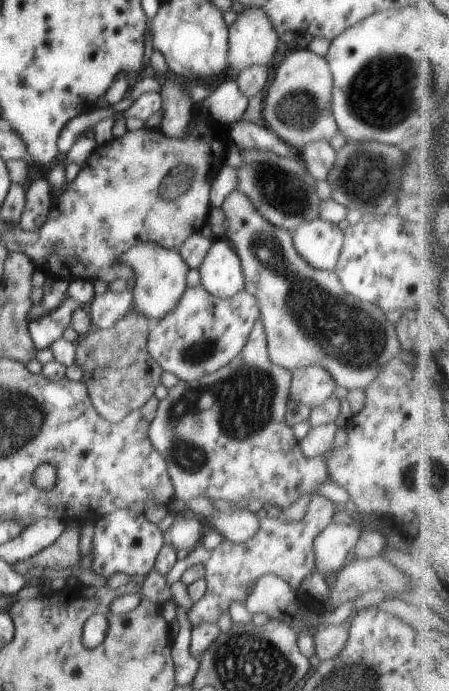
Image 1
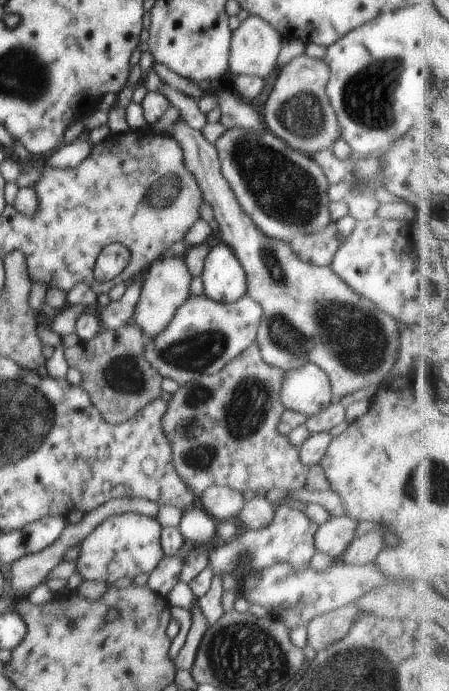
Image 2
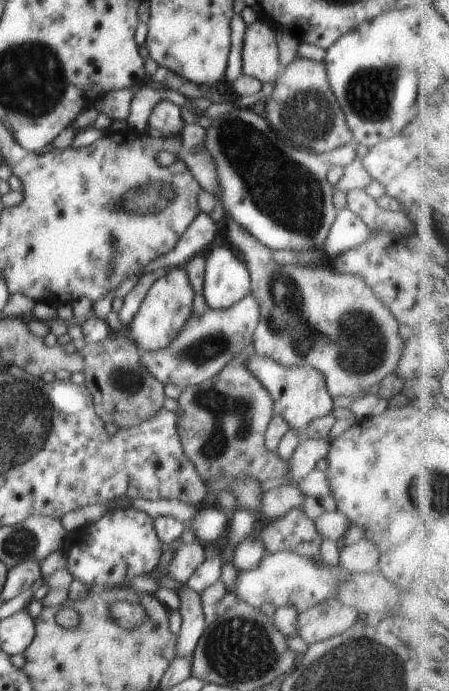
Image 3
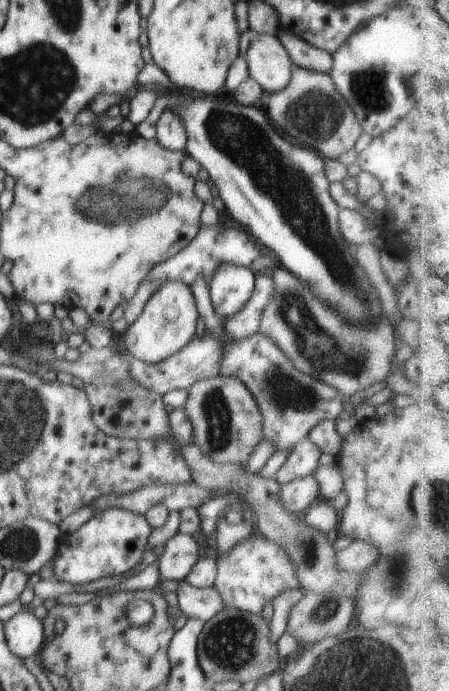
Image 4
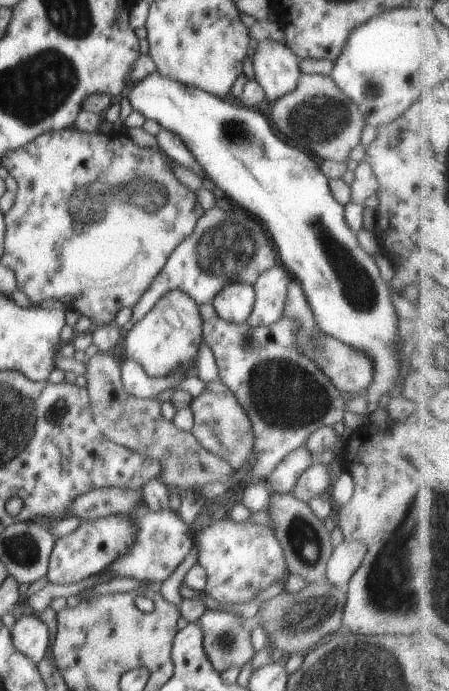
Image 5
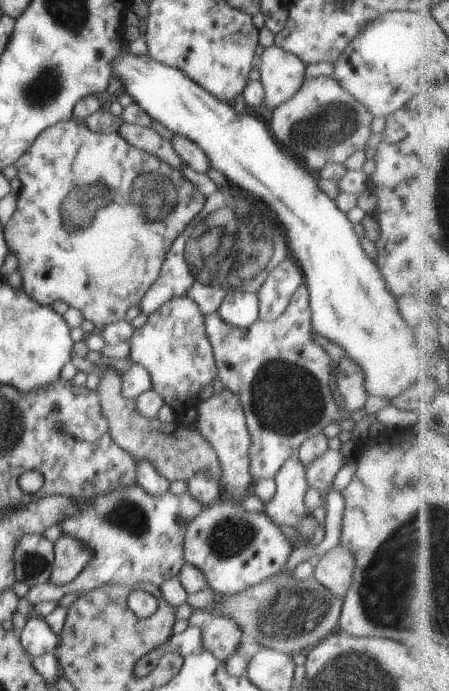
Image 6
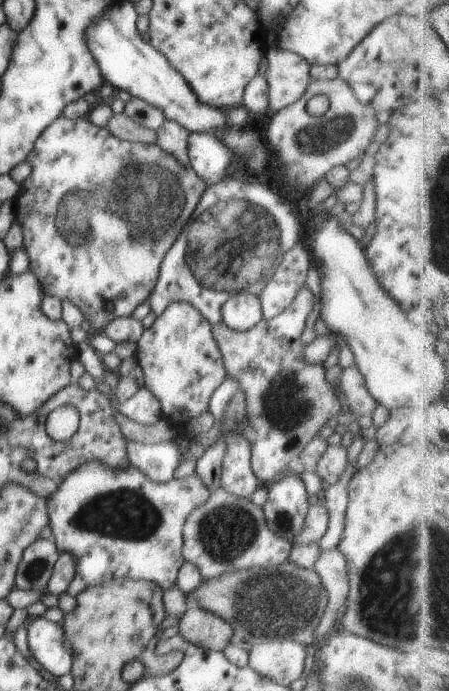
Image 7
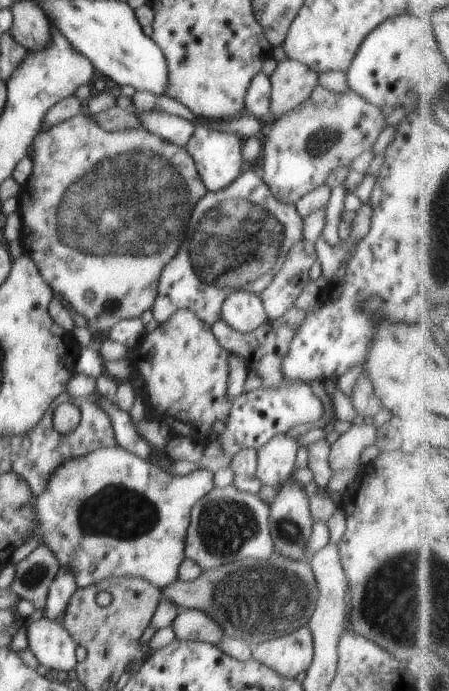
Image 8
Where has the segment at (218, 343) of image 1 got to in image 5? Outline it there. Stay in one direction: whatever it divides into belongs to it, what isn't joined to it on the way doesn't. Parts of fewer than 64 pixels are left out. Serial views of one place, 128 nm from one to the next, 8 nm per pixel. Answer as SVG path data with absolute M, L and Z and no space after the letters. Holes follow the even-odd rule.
M277 264L266 270L253 286L255 306L246 322L252 327L270 326L283 316L292 274ZM129 359L121 367L121 380L125 392L131 396L151 401L165 390L178 386L178 384L188 377L188 374L190 374L190 371L186 373L177 371L170 377L150 377L143 372L140 364Z

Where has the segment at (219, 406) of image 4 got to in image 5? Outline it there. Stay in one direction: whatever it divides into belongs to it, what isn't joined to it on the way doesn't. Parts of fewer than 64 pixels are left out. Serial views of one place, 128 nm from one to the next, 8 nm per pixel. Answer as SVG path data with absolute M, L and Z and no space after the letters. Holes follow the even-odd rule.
M220 379L206 385L206 391L202 392L196 399L191 400L189 408L195 418L191 433L204 449L213 452L216 457L223 458L236 473L248 462L253 452L256 438L254 438L252 431L252 422L246 414L246 410L238 404L234 394Z

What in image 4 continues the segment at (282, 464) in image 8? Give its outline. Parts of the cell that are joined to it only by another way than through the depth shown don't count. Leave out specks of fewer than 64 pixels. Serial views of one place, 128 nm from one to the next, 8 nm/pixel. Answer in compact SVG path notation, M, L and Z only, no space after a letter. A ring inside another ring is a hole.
M200 274L191 284L198 314L204 320L205 329L218 340L222 340L224 354L219 374L236 376L248 390L252 392L260 414L262 414L263 440L276 446L278 450L290 450L298 442L308 437L309 432L322 420L335 420L342 412L343 397L336 390L321 380L301 374L296 366L284 356L284 352L262 334L254 334L250 338L228 342L224 332L224 319L214 312L209 292L209 282L204 274Z

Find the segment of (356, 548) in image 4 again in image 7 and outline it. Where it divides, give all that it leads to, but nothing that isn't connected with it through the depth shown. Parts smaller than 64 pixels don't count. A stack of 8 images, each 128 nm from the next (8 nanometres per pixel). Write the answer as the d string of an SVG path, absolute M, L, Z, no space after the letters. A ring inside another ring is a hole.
M339 547L328 550L328 552L321 552L314 563L313 570L320 577L329 596L322 622L314 630L315 643L321 645L328 636L333 634L332 627L336 624L338 610L348 598L350 580L346 556Z

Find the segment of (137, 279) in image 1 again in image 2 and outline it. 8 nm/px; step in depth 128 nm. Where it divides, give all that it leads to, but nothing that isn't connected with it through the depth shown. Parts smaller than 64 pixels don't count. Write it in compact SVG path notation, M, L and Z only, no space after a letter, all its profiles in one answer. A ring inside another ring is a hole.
M108 244L95 260L95 282L108 285L128 266L132 252L123 244ZM162 256L156 262L152 262L146 272L141 275L142 292L134 308L132 321L142 330L147 339L156 338L170 324L176 310L191 294L192 278L184 257L165 258Z

